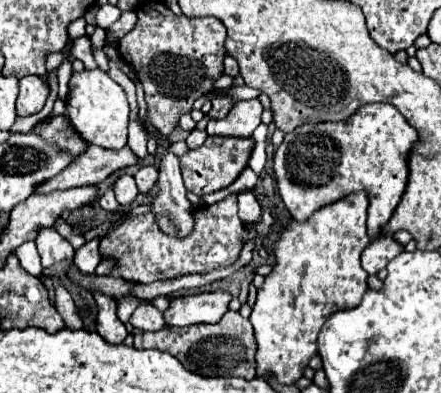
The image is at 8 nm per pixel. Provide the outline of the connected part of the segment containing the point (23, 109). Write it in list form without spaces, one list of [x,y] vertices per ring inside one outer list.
[[[35,75],[23,77],[19,85],[21,89],[17,97],[17,115],[25,117],[25,115],[39,113],[49,97],[49,87],[43,83],[41,77],[35,77]]]

